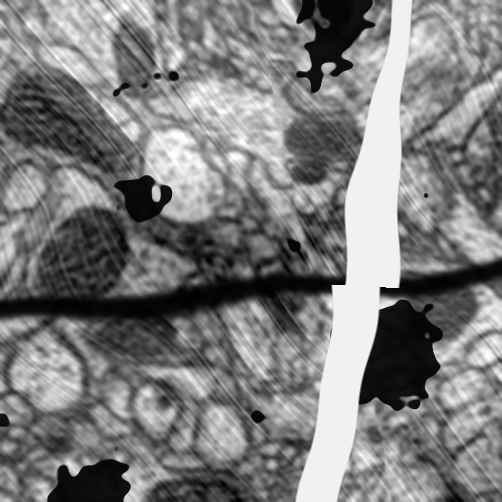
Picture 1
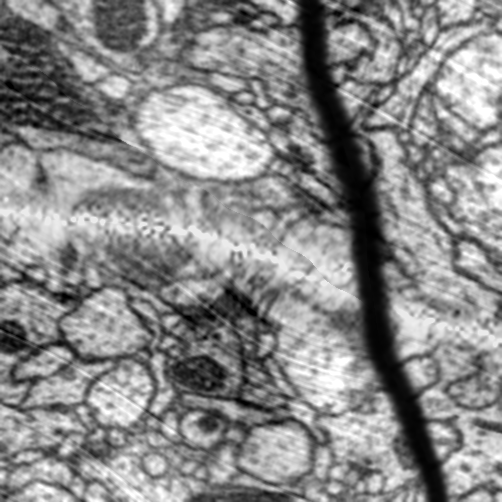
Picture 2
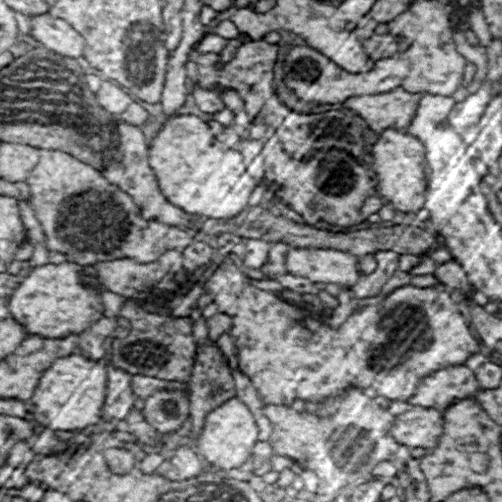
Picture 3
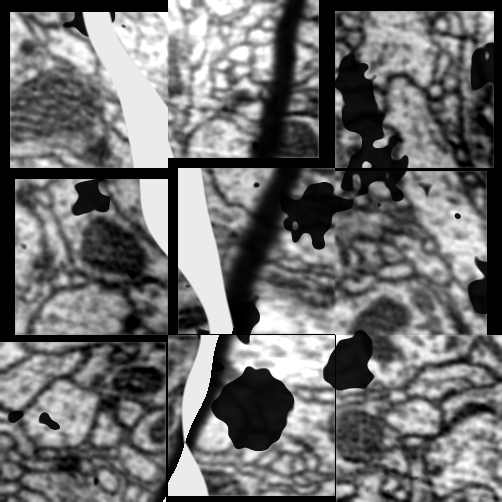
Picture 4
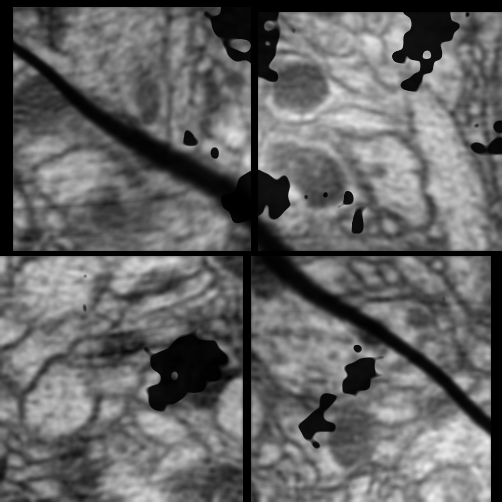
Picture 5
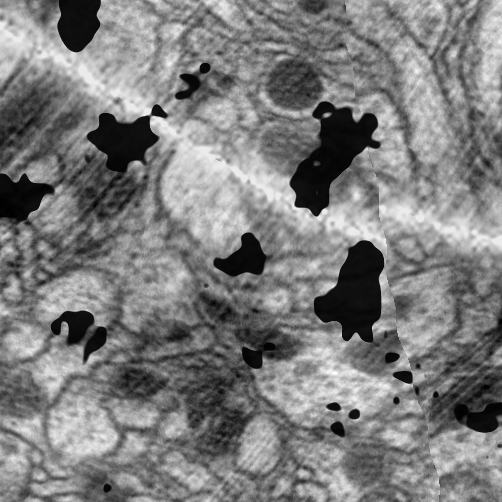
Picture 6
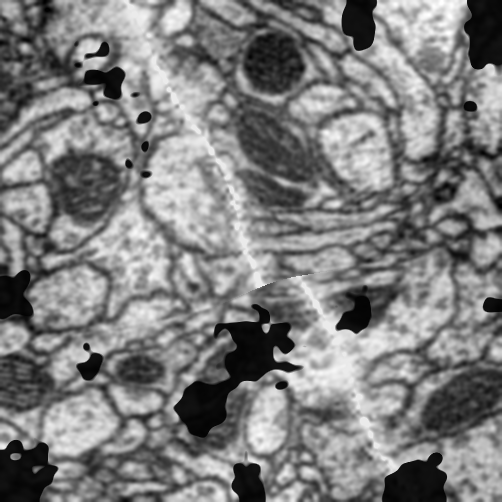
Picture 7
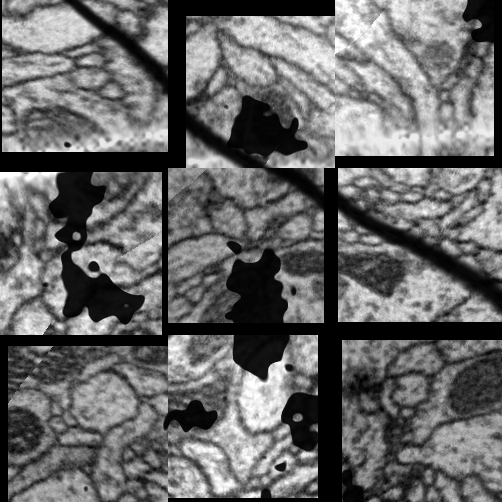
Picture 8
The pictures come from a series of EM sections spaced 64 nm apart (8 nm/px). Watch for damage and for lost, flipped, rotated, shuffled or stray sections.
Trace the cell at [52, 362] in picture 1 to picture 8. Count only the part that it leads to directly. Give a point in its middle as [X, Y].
[99, 404]

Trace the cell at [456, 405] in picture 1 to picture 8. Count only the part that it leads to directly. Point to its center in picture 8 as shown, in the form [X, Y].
[411, 390]

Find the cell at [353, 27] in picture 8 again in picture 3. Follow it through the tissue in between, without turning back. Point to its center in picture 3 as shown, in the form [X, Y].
[432, 65]

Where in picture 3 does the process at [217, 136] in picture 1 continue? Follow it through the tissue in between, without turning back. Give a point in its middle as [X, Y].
[207, 101]

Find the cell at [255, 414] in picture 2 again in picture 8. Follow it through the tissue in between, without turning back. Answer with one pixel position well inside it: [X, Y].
[147, 383]

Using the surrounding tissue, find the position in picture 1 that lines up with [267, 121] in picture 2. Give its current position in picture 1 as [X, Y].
[226, 163]

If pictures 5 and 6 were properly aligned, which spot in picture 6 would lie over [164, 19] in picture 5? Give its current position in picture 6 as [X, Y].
[159, 20]

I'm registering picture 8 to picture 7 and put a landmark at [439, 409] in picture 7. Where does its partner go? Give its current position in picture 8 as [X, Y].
[467, 392]

